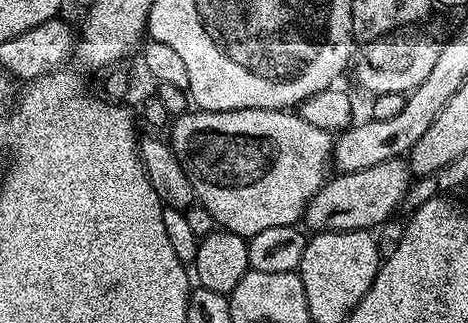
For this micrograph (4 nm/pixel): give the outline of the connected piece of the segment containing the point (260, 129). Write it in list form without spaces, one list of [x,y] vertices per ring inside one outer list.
[[[186,111],[172,127],[171,153],[187,171],[194,198],[211,211],[220,228],[246,239],[267,227],[297,225],[331,169],[334,134],[307,123],[295,111]]]

